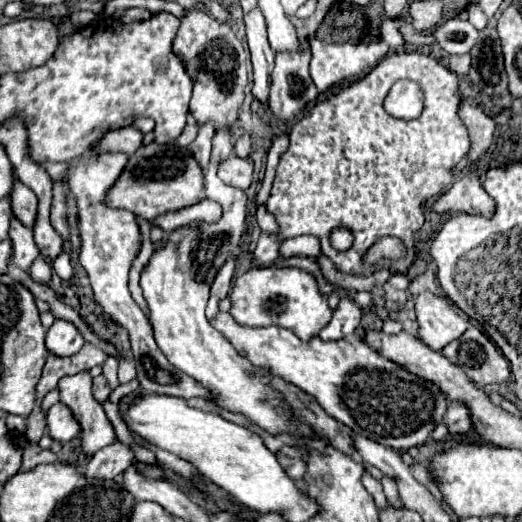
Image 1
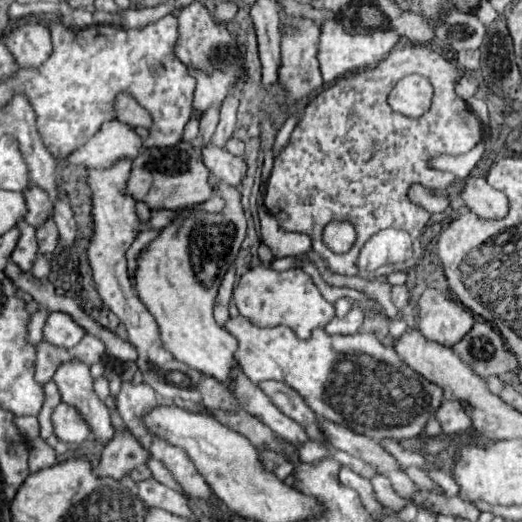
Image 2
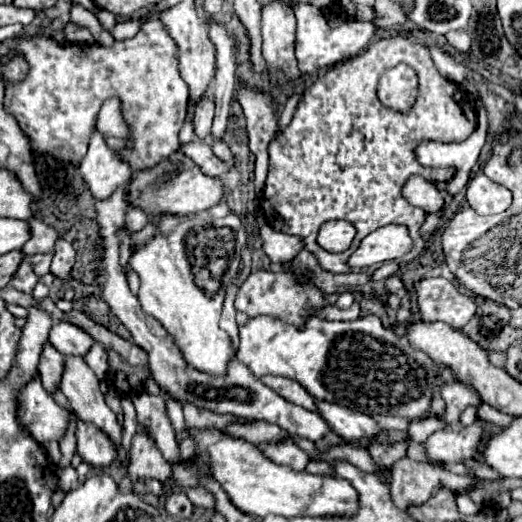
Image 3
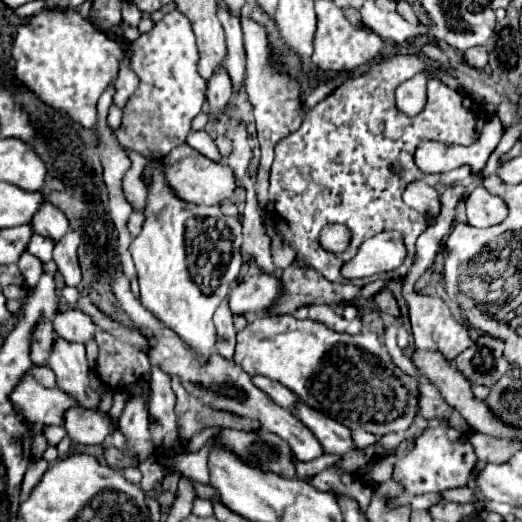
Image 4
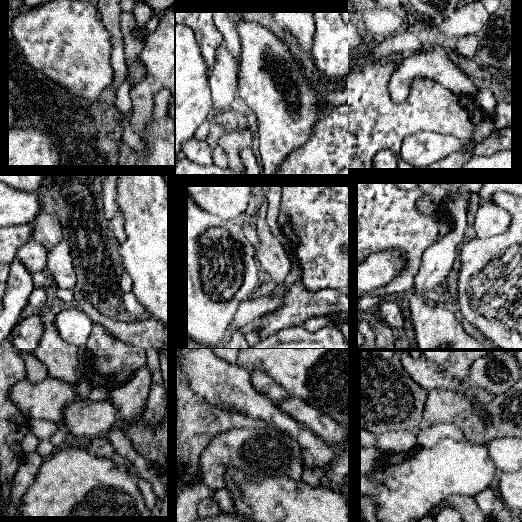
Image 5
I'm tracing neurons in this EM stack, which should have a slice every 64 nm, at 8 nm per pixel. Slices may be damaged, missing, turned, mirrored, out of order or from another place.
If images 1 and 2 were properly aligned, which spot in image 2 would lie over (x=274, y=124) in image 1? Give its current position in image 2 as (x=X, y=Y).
(x=276, y=120)

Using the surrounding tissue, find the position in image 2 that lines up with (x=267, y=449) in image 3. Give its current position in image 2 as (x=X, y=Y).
(x=254, y=451)

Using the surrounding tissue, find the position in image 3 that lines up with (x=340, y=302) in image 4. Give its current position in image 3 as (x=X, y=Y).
(x=338, y=293)

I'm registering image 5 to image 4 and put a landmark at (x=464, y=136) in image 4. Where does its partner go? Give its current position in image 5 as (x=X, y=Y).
(x=453, y=130)

